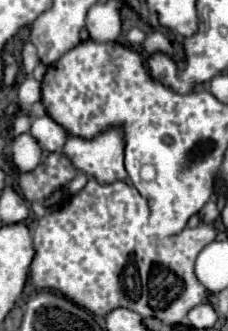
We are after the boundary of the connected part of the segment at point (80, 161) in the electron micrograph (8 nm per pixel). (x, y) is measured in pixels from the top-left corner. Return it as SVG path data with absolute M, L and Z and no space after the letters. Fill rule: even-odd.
M110 126L90 140L70 136L62 150L78 170L92 174L98 182L114 182L128 180L128 172L124 168L124 148L124 128Z

